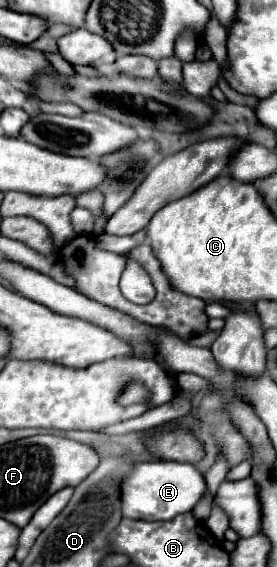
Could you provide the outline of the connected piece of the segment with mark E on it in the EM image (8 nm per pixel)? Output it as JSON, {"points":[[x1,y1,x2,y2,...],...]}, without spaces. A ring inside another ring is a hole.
{"points":[[175,461,137,463,121,489,123,517,143,521,169,521,181,513,193,511,193,507,203,499,205,493,205,477,193,465]]}

